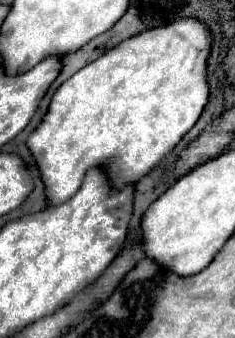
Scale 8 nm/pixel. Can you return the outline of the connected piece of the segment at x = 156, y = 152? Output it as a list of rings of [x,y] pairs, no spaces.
[[[179,18],[175,22],[169,22],[169,26],[155,26],[155,30],[145,30],[143,34],[135,36],[135,38],[127,38],[127,42],[119,42],[119,46],[115,46],[115,50],[107,50],[105,54],[101,54],[95,62],[87,64],[85,68],[81,68],[77,74],[73,74],[67,82],[63,82],[59,86],[59,90],[53,94],[51,98],[51,104],[49,104],[49,110],[43,118],[43,122],[37,126],[37,130],[29,136],[27,144],[29,144],[29,150],[33,152],[37,164],[39,164],[39,170],[43,174],[43,182],[45,182],[45,188],[47,188],[47,204],[61,204],[65,200],[69,200],[81,186],[83,182],[83,176],[85,172],[91,168],[91,166],[107,166],[111,178],[115,184],[133,184],[137,182],[141,176],[145,176],[149,170],[153,170],[161,158],[165,154],[169,154],[177,142],[193,128],[193,124],[197,122],[197,118],[201,116],[205,104],[207,104],[207,98],[209,98],[209,82],[207,82],[207,58],[211,54],[211,30],[205,22],[201,22],[199,18]]]

